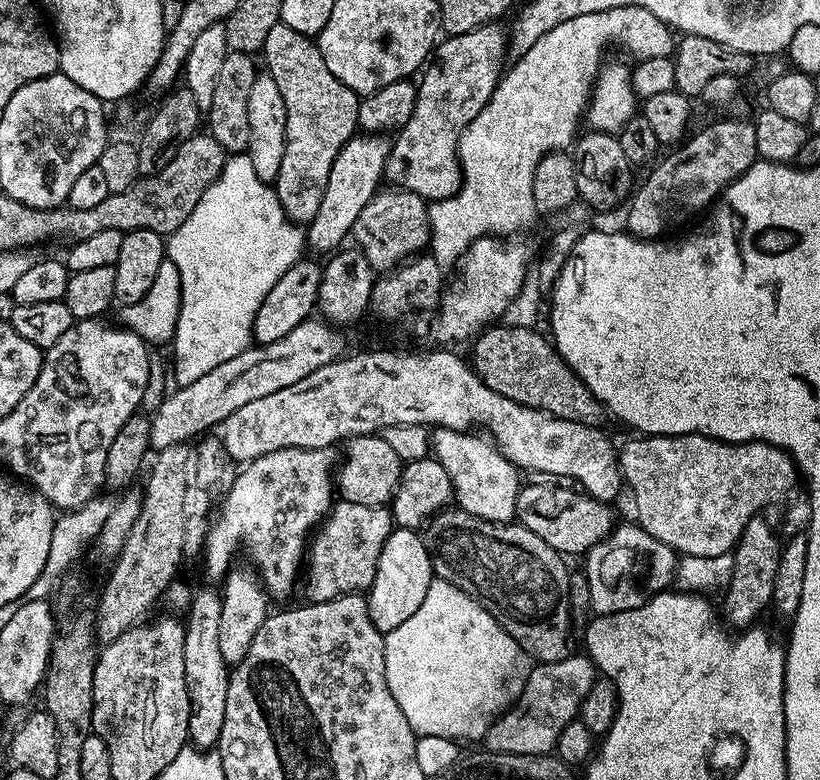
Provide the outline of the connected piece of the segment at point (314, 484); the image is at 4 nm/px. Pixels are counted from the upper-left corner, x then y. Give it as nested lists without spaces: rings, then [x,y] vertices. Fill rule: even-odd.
[[[335,447],[283,448],[247,461],[237,471],[230,490],[223,493],[224,501],[218,504],[220,513],[216,512],[209,523],[202,551],[205,570],[217,578],[227,576],[236,551],[244,547],[256,563],[255,571],[265,593],[272,598],[290,595],[296,579],[302,576],[306,545],[317,525],[332,511],[337,464]]]

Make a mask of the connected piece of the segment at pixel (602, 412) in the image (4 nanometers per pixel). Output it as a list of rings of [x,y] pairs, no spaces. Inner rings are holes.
[[[503,322],[488,326],[475,337],[470,366],[478,379],[494,394],[510,398],[522,406],[542,410],[570,422],[582,422],[591,428],[603,429],[610,420],[604,404],[578,378],[578,374],[556,352],[556,345],[535,327],[523,328]]]

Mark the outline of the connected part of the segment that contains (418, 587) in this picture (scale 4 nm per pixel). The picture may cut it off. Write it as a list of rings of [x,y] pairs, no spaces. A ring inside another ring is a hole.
[[[393,527],[392,533],[382,546],[374,582],[366,593],[370,622],[374,622],[374,626],[385,634],[402,626],[402,622],[406,622],[406,618],[413,616],[414,610],[422,606],[433,578],[430,554],[424,545],[423,535],[414,528]]]

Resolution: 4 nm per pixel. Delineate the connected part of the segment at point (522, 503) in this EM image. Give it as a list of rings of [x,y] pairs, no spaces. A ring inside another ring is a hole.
[[[560,482],[540,483],[544,484],[525,483],[516,499],[516,520],[523,528],[538,534],[542,542],[568,558],[588,553],[599,540],[608,537],[614,527],[611,503],[596,500],[575,487],[563,488]]]

